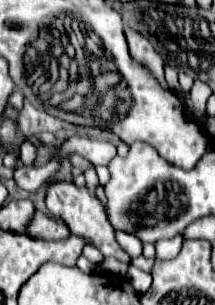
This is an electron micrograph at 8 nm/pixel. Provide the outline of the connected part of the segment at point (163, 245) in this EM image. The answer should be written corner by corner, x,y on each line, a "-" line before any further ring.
178,235
178,237
174,237
174,239
160,239
154,247
156,247
156,259
162,259
162,261
166,261
166,259
174,259
176,255
178,255
178,251
180,251
180,247
182,247
182,237

